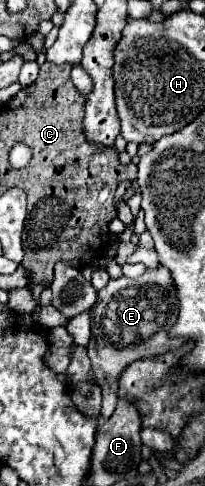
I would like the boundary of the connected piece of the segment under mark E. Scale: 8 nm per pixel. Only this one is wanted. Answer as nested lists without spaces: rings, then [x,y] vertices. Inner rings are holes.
[[[165,266],[157,270],[145,270],[139,278],[111,278],[105,288],[99,290],[99,298],[91,308],[91,344],[89,358],[93,362],[93,376],[104,392],[100,416],[109,419],[117,402],[117,380],[121,370],[129,366],[129,362],[165,354],[169,350],[177,350],[185,344],[183,338],[169,338],[171,326],[177,322],[179,306],[177,306],[177,290],[173,290],[173,278]]]

